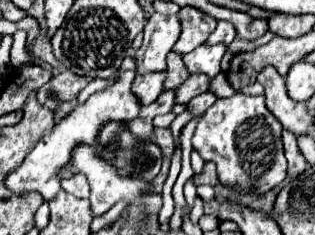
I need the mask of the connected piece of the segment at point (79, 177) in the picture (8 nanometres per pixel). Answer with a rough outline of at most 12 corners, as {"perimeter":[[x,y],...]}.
{"perimeter":[[82,173],[62,181],[62,189],[88,197],[88,181]]}

